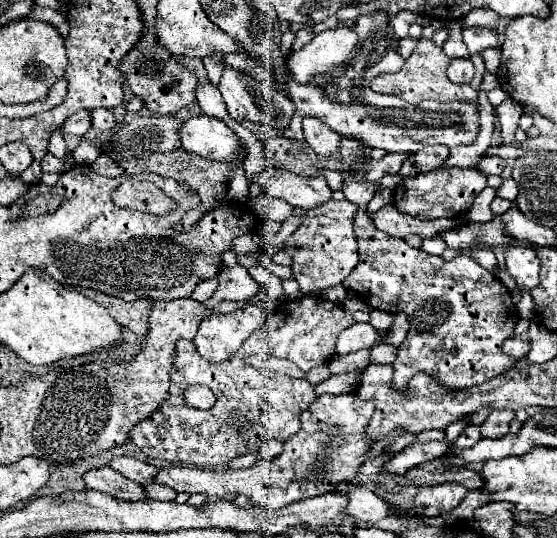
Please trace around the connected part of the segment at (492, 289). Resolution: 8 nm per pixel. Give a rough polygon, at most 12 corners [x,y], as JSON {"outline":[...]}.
{"outline":[[358,205],[360,263],[342,281],[406,311],[392,383],[424,371],[462,391],[508,371],[518,311],[472,259],[378,231]]}

